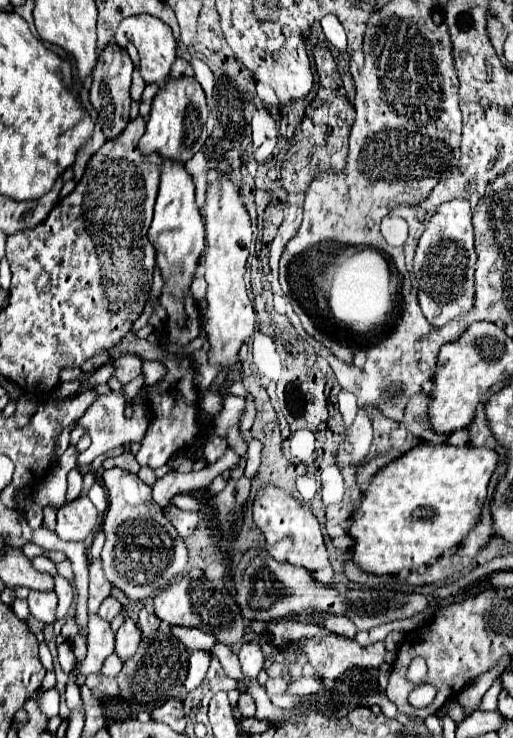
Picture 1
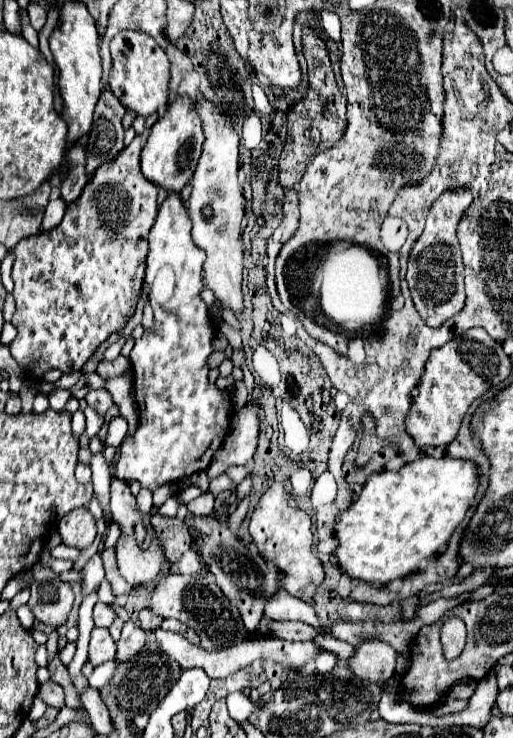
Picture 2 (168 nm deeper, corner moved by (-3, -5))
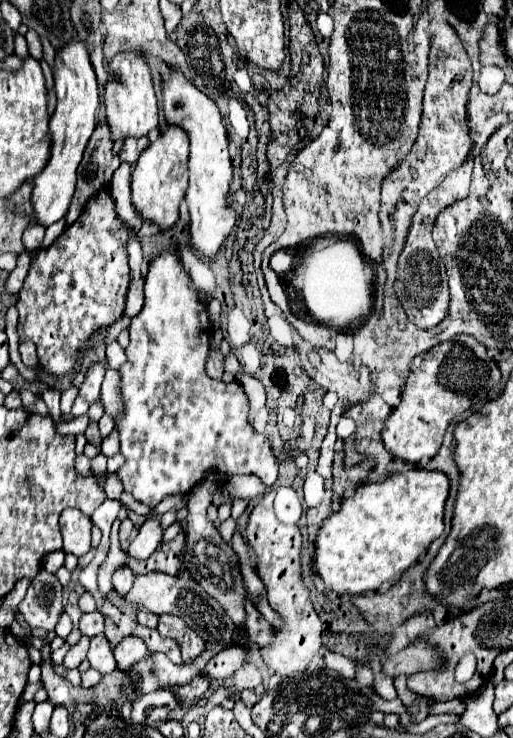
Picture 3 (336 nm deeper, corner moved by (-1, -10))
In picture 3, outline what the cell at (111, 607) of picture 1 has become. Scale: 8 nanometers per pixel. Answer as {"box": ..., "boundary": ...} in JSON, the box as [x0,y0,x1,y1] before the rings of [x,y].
{"box":[79,612,103,636],"boundary":[[[91,612],[91,614],[83,614],[79,620],[79,630],[85,636],[97,636],[103,632],[103,616],[99,612]]]}

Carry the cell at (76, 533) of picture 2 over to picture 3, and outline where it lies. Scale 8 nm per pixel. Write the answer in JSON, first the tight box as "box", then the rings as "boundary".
{"box":[59,510,93,558],"boundary":[[[63,510],[59,516],[59,528],[63,534],[63,550],[77,558],[85,556],[91,548],[93,522],[79,510]]]}

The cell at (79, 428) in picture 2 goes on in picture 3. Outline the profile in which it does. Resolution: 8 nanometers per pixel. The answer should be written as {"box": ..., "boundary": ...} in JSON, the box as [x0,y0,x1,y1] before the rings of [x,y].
{"box":[41,388,61,420],"boundary":[[[47,388],[47,390],[43,390],[43,392],[41,392],[41,398],[43,398],[43,402],[47,404],[47,408],[49,408],[51,416],[53,416],[53,418],[57,418],[57,420],[61,420],[59,396],[61,396],[61,392],[59,392],[59,390],[55,390],[55,388]]]}

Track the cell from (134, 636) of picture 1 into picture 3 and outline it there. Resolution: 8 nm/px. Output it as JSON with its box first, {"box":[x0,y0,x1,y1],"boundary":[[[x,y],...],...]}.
{"box":[115,636,149,670],"boundary":[[[125,636],[117,646],[115,646],[115,660],[119,670],[129,670],[137,660],[145,658],[149,654],[147,646],[143,644],[143,640],[135,638],[135,636]]]}

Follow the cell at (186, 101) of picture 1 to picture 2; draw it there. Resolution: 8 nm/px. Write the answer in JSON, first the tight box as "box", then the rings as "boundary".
{"box":[141,95,205,193],"boundary":[[[181,95],[167,107],[165,115],[151,127],[149,139],[141,153],[143,175],[155,185],[165,187],[169,193],[179,193],[183,185],[193,177],[193,171],[203,151],[203,141],[205,141],[203,123],[195,109],[195,103],[191,97]]]}

